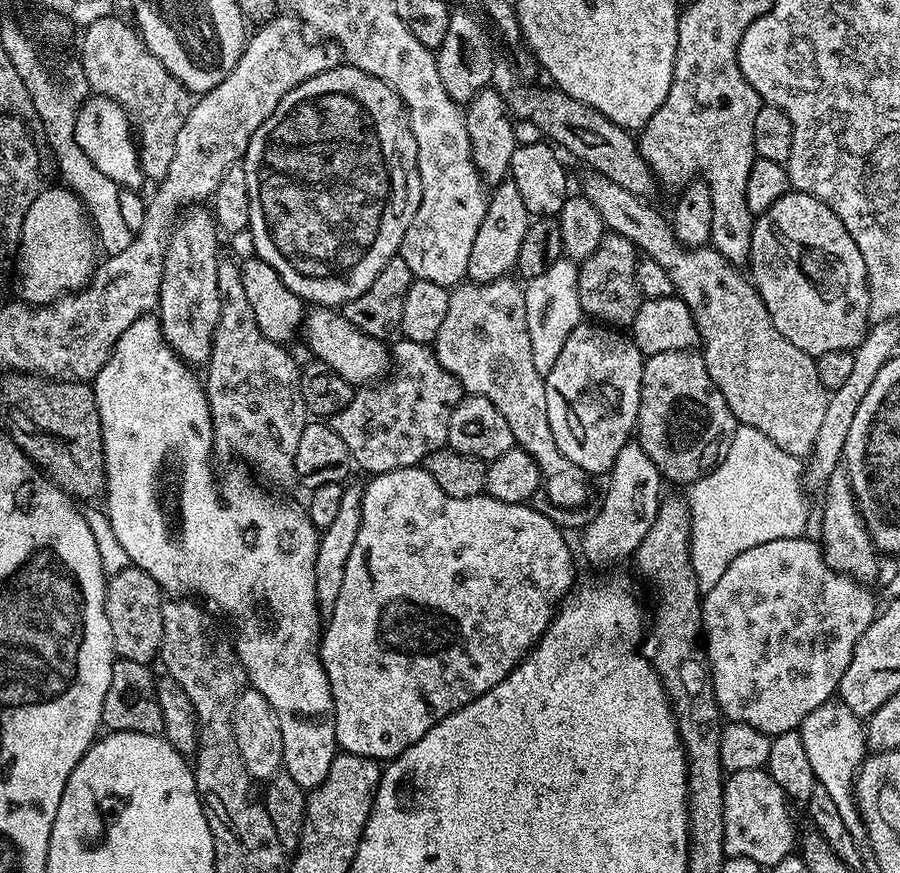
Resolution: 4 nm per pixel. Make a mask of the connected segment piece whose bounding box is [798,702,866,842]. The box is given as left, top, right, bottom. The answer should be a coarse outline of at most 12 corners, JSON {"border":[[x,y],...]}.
{"border":[[845,704],[810,710],[799,734],[846,830],[865,839],[856,773],[866,732]]}

